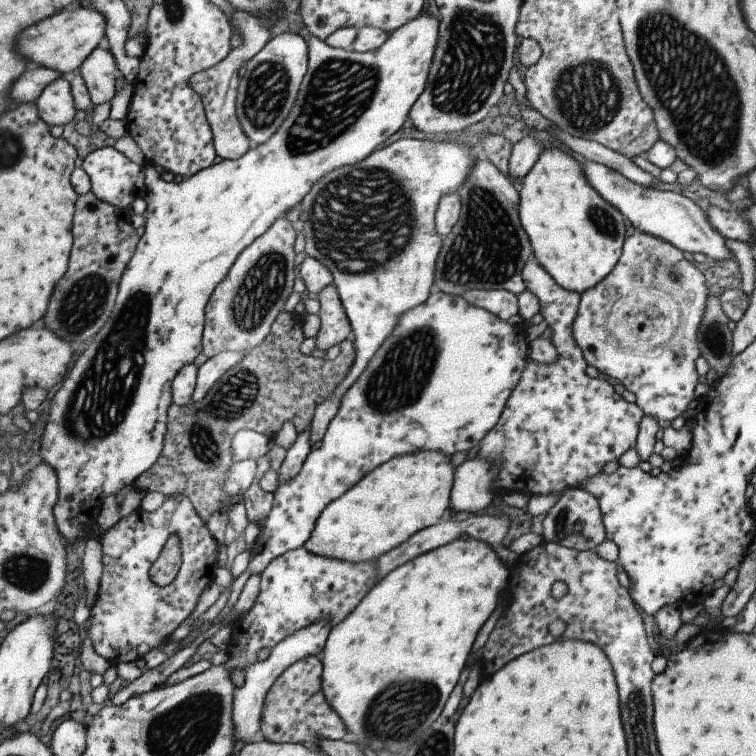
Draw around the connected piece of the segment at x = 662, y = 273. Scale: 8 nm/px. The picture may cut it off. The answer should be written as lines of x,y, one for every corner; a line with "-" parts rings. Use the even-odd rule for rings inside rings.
635,232
633,235
625,237
621,254
615,266
597,284
581,292
580,301
570,328
574,343
579,347
585,362
589,366
593,366
598,374
609,376
612,382
621,382
624,389
629,390
635,396
635,404
642,410
642,414
654,416
662,429
669,427
669,422
676,416
682,416
687,403
694,398
693,388
699,380
695,371
695,359
700,355
696,336
706,305
708,291
701,272
693,262
690,264
685,260
681,253
680,250
671,246
668,242
663,242
645,233
-
645,276
647,276
649,286
655,286
659,290
663,288
663,292
667,292
679,304
681,324
679,324
677,332
663,346
659,346
651,352
631,352
631,350
625,350
625,348
617,346
617,342
609,340
609,334
607,334
607,328
605,328
605,319
609,314
609,307
619,298
619,290
625,288
625,286
631,288
631,284
635,284
635,286
643,284
645,286

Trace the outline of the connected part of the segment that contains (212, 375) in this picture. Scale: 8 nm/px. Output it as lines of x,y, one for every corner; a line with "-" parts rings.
225,351
206,359
196,370
191,402
200,401
217,382
217,379
236,362
239,362
244,354

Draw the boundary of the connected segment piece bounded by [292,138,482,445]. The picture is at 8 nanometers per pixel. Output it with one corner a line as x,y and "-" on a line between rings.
399,138
387,146
381,146
381,148
376,148
372,150
365,158
362,158
360,161
357,161
355,164
349,166
342,166
336,168
335,170
328,172
326,175
321,176
319,180
316,180
310,187
309,190
302,196
302,199
298,202
297,205
293,205
292,209
299,212
298,221
296,221
297,231
302,230
303,233
303,242
304,242
304,252
306,256
314,257
321,264
325,265
325,268
329,269
329,272
332,276
332,284
337,289
338,297
340,298
343,312
349,321
351,330
352,330
352,343
354,346
355,356
353,364
350,366
348,373
345,375
345,378
339,383
339,386
336,386
336,389
332,392
332,396
324,401
321,401
314,410
312,419
310,420
310,435
309,444
312,445
314,442
317,442
325,432
328,422
333,418
333,415
336,413
337,407
339,406
341,397
343,393
348,389
350,384
353,384
353,381
360,375
360,372
365,368
365,365
369,362
369,358
374,355
374,352
377,348
380,347
380,344
385,340
386,336
389,336
389,333
393,330
395,326
397,317
405,311
408,311
410,308
417,306
420,302
423,302
430,294
429,288
433,284
433,279
435,274
434,268
436,263
436,258
441,248
442,237
437,236
434,226
434,212
439,200
439,197
443,193
453,192
461,186
461,183
464,183
466,176
469,173
472,173
471,163
474,163
474,160
477,159
477,156
480,155
480,149
477,146
470,146
468,143
461,144
452,144
449,142
432,142
427,140
418,140
413,138

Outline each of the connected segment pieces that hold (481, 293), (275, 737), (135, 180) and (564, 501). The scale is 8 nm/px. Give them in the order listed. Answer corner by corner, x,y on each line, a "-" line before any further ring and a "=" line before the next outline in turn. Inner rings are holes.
469,289
462,297
469,304
491,312
504,321
518,314
516,296
503,289
=
308,656
288,666
279,674
264,698
260,714
260,732
262,740
274,743
301,743
310,748
316,746
317,739
337,741
345,736
346,728
341,717
329,706
320,685
322,664
319,658
=
102,147
88,153
80,167
71,171
70,185
77,196
91,191
100,201
128,210
133,199
144,196
144,170
113,147
=
571,488
559,496
542,520
542,541
576,551
593,551
606,540
598,502
584,490

